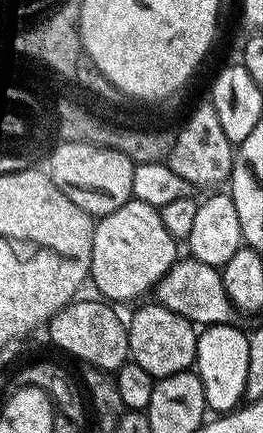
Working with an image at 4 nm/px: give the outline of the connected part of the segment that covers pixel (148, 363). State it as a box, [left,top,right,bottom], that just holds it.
[126,301,199,380]

